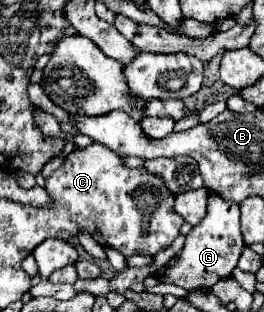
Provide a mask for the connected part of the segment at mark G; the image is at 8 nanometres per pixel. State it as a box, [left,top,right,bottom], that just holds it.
[161,191,245,291]

